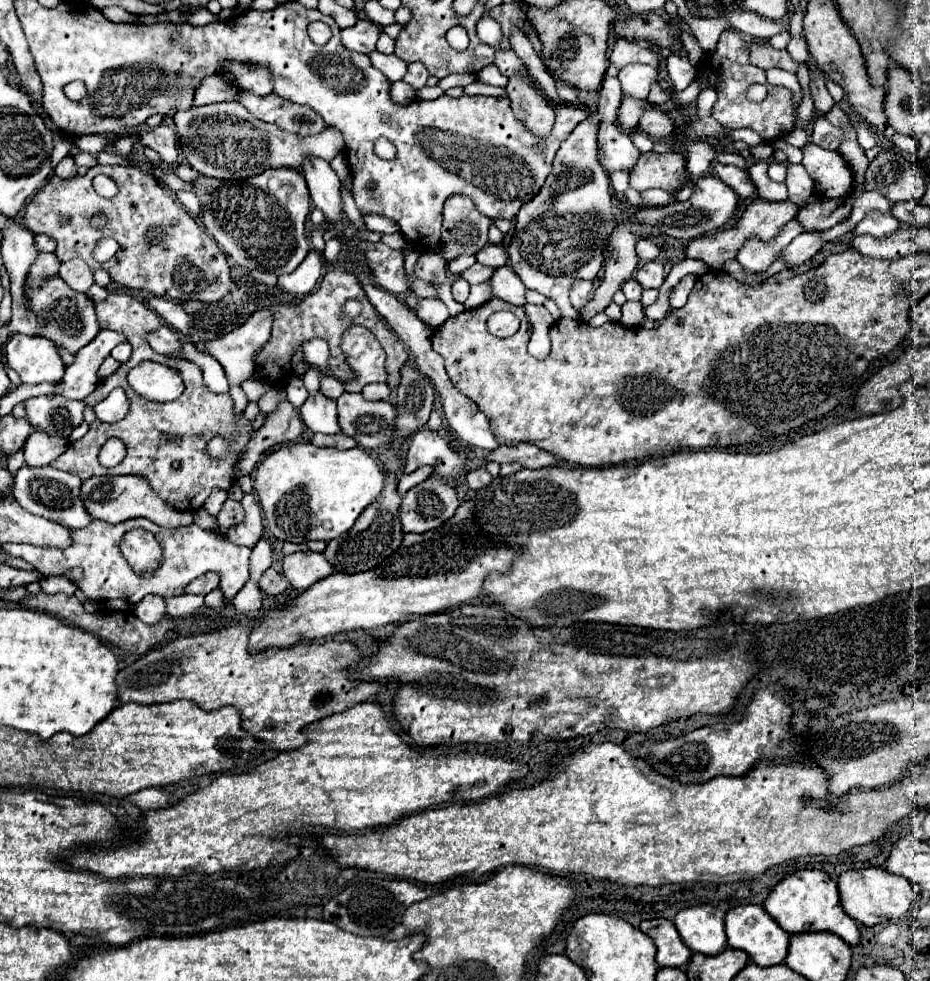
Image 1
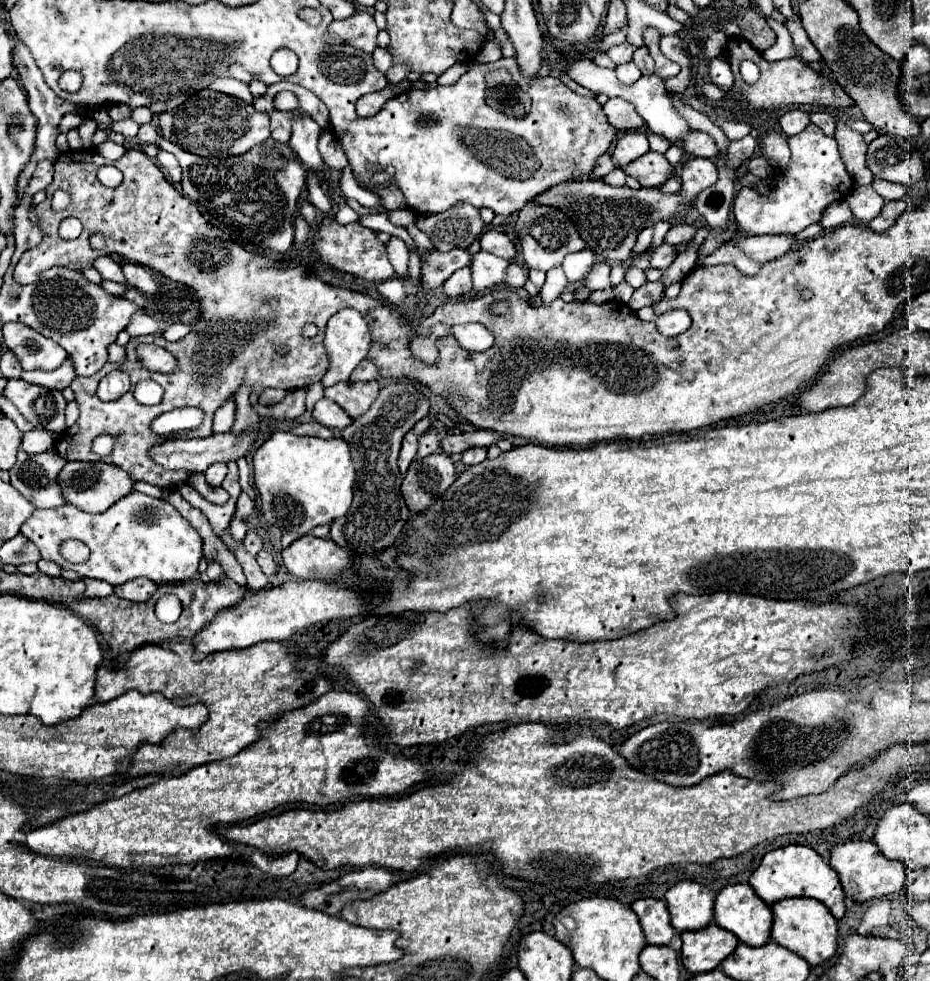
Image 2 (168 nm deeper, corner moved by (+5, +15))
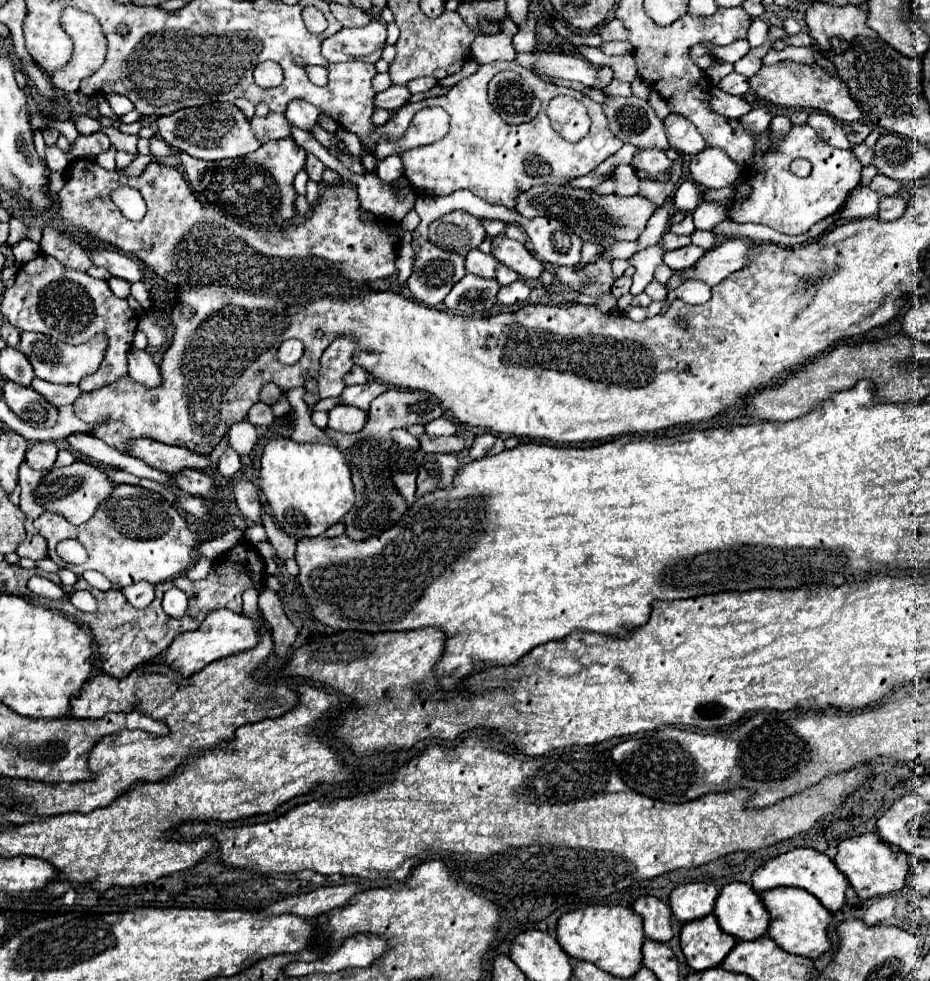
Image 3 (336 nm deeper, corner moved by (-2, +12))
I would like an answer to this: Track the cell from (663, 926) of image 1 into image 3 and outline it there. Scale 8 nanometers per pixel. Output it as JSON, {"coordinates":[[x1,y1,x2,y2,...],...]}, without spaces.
{"coordinates":[[647,896,647,906,643,910,643,924,645,924,645,936,657,942,669,942,673,938,671,932,671,908,661,902,659,898]]}

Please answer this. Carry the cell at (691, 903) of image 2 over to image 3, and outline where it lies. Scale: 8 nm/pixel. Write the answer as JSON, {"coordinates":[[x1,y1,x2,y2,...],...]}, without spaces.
{"coordinates":[[713,884,677,886,669,896,669,906,679,922,691,922,713,912,719,892]]}

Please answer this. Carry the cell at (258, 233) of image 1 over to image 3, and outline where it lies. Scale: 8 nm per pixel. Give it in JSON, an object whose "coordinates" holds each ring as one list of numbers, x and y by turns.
{"coordinates":[[287,136,281,140,269,140,253,154,235,160,205,162,191,158,189,154,181,154,181,160,189,176,191,190,199,200,221,208,229,218,241,224,251,224,255,228,279,228,295,216,293,178,305,166,305,156,307,152,297,146,291,136]]}

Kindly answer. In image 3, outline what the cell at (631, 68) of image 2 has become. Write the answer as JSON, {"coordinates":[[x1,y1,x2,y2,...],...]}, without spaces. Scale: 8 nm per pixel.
{"coordinates":[[639,76,631,82,631,90,633,90,633,94,635,94,635,96,639,96,639,98,643,98,643,100,647,100,647,98,649,98,649,94,651,94,649,84,645,84,645,80,641,80]]}

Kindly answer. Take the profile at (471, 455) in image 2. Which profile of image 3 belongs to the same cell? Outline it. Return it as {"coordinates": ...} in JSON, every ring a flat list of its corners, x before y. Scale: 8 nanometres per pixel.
{"coordinates":[[485,432,485,434,479,434,475,440,473,440,473,446,471,446,471,450,469,450,469,456,471,456,471,460,479,460,479,458,483,458,483,456,487,456,487,452,493,448,493,444,495,444,495,434,491,434,491,432]]}

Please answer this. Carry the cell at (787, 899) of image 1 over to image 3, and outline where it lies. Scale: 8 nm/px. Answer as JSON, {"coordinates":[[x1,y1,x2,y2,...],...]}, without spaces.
{"coordinates":[[795,848,795,850,789,850,785,854,779,854,779,856,771,858,769,862,765,862,763,866,759,866,753,872,751,880,753,880,753,890,757,890,757,892,779,888,779,886,803,888,803,890,811,892,831,912,837,912,837,910,843,908,845,890,849,886,847,878,837,870,837,866,833,864,831,858,825,856,825,854,819,854,811,848]]}

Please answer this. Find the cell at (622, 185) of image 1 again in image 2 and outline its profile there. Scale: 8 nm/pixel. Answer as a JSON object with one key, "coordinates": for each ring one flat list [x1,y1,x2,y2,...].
{"coordinates":[[604,153,604,157,600,157,600,159,596,161,596,169,592,171,592,177,600,179,600,177,608,175,610,171,614,171,614,163,612,163,612,157,610,157,610,153]]}

